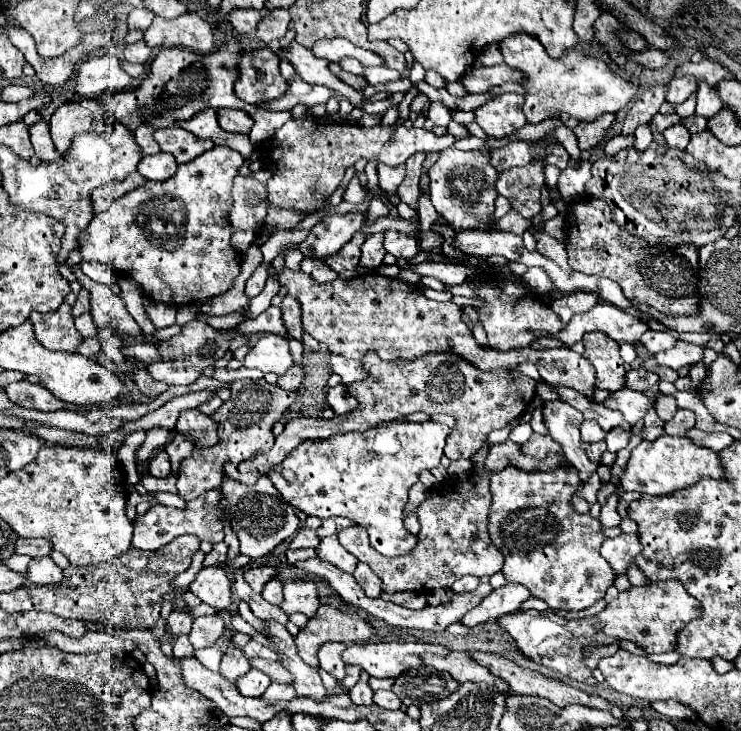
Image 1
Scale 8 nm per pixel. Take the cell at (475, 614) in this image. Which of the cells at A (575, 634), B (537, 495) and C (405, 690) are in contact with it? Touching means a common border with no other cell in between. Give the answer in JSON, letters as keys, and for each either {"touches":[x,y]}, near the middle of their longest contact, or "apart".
{"A":{"touches":[506,614]},"B":{"touches":[521,585]},"C":"apart"}

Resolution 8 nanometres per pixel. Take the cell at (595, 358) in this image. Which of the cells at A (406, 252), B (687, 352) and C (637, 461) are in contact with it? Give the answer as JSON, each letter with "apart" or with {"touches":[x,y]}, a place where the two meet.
{"A":"apart","B":"apart","C":"apart"}

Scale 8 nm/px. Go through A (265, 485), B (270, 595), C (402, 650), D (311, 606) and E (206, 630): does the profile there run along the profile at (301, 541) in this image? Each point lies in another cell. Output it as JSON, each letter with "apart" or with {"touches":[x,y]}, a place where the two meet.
{"A":{"touches":[297,530]},"B":"apart","C":"apart","D":"apart","E":"apart"}

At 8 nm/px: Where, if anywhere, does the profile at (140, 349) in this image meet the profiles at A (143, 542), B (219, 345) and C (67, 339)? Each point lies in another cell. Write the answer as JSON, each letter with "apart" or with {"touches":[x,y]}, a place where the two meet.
{"A":"apart","B":{"touches":[160,354]},"C":"apart"}

